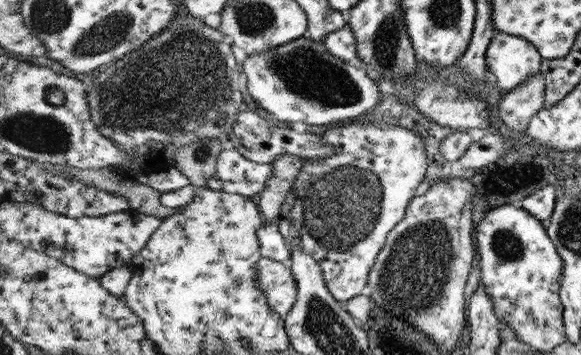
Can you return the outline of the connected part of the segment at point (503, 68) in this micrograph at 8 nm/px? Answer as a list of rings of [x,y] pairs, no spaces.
[[[505,32],[495,33],[485,57],[502,96],[540,71],[542,60],[531,42]]]

